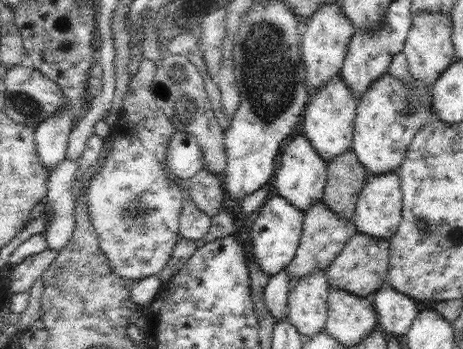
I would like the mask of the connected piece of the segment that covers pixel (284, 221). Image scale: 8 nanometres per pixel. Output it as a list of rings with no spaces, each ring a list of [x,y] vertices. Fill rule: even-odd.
[[[276,195],[266,201],[251,218],[250,237],[252,237],[252,247],[254,247],[252,253],[254,253],[256,263],[266,271],[268,276],[271,277],[286,268],[295,257],[300,244],[304,213],[286,198]]]

